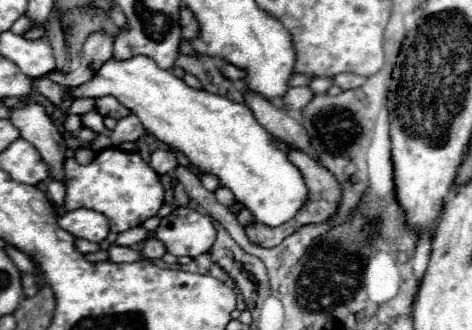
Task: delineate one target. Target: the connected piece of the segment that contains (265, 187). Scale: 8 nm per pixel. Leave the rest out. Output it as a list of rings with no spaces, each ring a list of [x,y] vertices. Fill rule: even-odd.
[[[133,57],[127,61],[109,59],[87,85],[73,89],[73,97],[77,99],[105,95],[119,97],[149,133],[169,147],[183,151],[201,173],[215,175],[219,185],[231,189],[235,199],[253,213],[257,223],[279,227],[293,219],[305,205],[309,189],[301,171],[287,159],[287,151],[277,147],[275,137],[259,125],[245,103],[191,89],[171,71],[159,69],[149,57]]]

